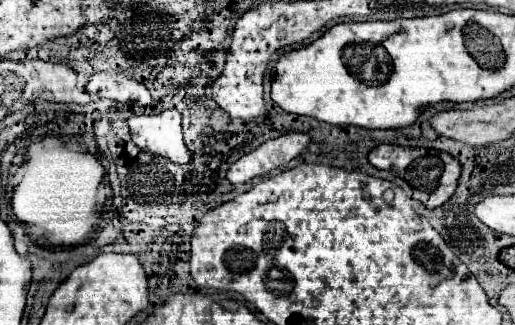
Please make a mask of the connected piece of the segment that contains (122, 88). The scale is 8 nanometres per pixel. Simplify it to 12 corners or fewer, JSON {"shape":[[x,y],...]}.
{"shape":[[94,73],[86,91],[122,103],[150,103],[150,91],[124,73]]}

